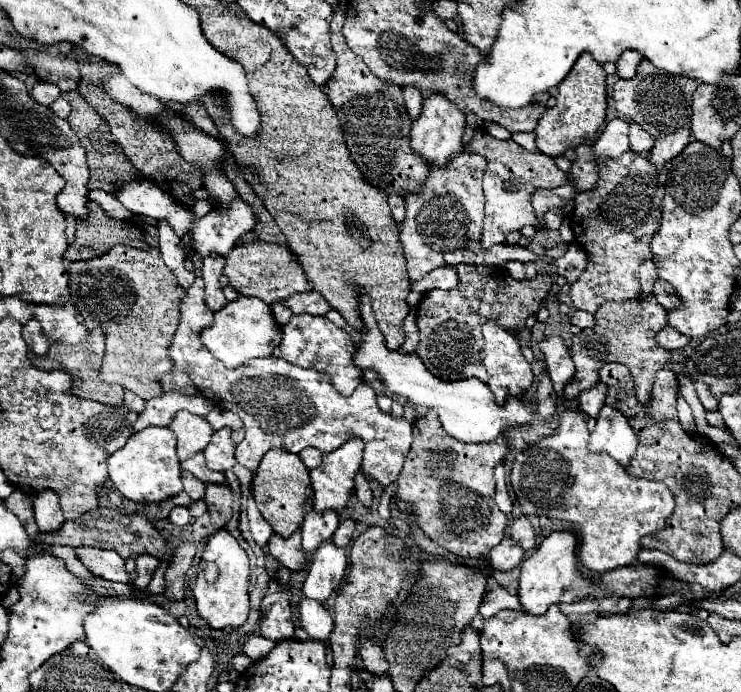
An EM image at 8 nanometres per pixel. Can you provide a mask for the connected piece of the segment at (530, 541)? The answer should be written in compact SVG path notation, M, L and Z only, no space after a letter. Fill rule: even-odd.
M517 517L511 521L509 529L507 529L509 537L525 551L531 551L535 547L535 531L533 525L529 523L527 517Z

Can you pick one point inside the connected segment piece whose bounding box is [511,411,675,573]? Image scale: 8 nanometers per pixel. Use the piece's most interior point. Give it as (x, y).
(609, 511)

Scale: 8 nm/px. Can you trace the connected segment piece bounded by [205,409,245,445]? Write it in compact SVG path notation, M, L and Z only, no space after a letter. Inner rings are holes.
M213 409L205 419L209 421L209 425L211 425L215 431L221 429L221 427L231 427L231 429L233 429L233 443L235 443L235 445L239 445L239 443L243 441L243 437L245 437L243 421L241 421L235 413L225 411L225 409Z

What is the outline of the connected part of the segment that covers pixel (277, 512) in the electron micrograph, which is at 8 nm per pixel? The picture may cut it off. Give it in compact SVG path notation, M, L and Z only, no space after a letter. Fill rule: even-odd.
M271 449L269 453L265 453L261 465L253 475L251 491L261 515L271 523L275 533L279 533L281 537L289 537L295 529L299 529L305 513L313 509L313 503L311 503L313 491L311 491L309 471L299 459L299 455L293 455L285 449Z

